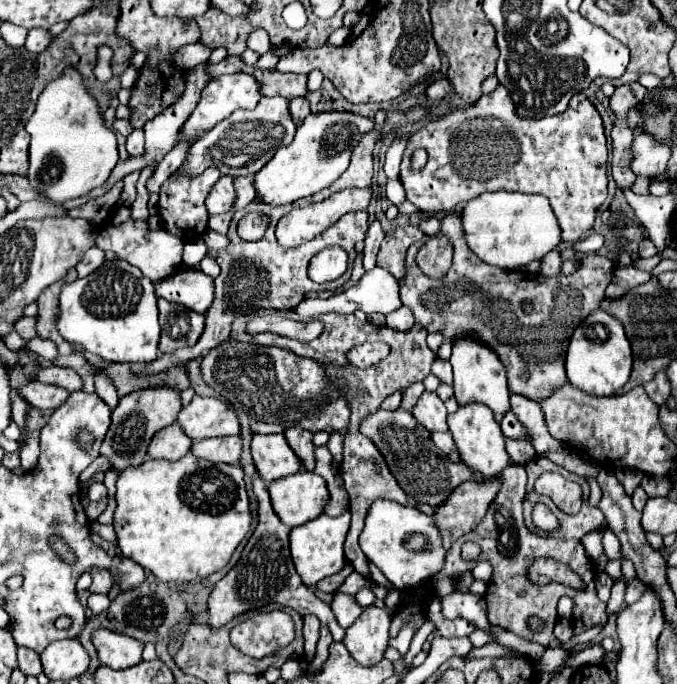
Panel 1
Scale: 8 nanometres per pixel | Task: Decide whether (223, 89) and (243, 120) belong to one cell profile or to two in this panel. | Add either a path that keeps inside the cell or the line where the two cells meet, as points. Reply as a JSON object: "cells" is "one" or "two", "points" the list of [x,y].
{"cells":"two","points":[[191,145],[196,143],[206,132],[212,131],[222,120],[230,117],[233,111],[253,110],[262,99],[262,96]]}

